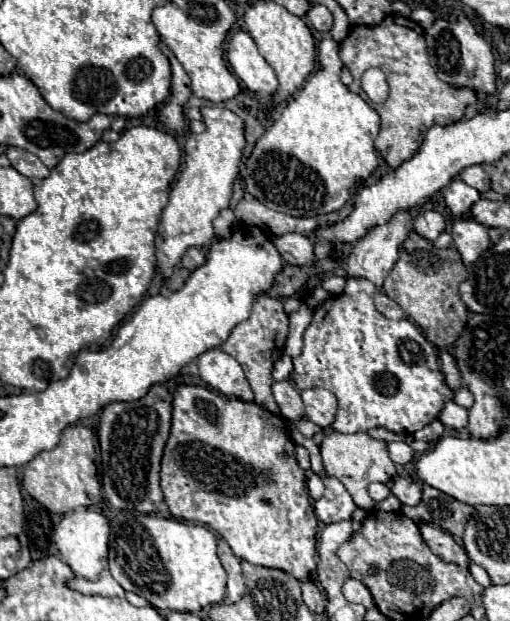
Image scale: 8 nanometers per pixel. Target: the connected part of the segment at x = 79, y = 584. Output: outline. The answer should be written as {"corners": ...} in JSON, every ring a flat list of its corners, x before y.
{"corners":[[103,570,101,576,97,580,85,580,85,578,75,578,69,582,69,586,73,590,85,592,85,594,101,594,101,596,125,596,125,590,121,588,121,584,117,584,111,576,109,570]]}

